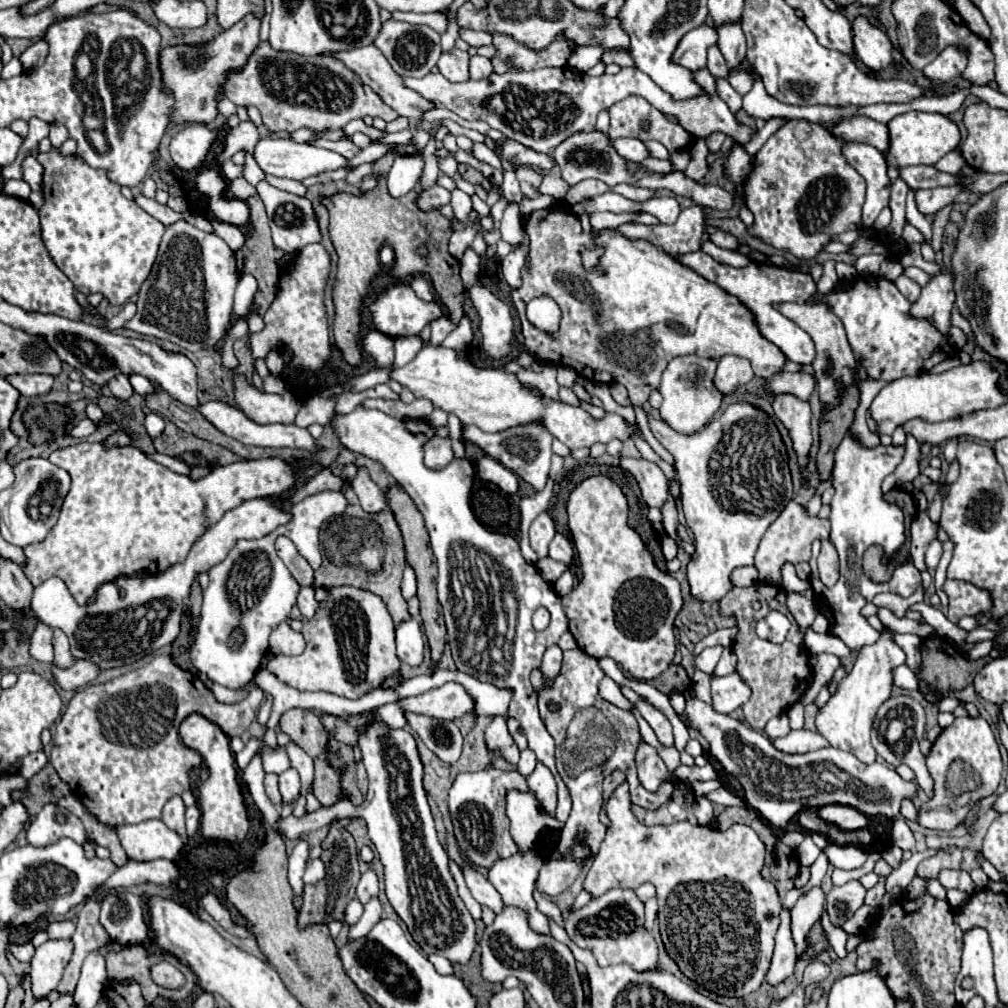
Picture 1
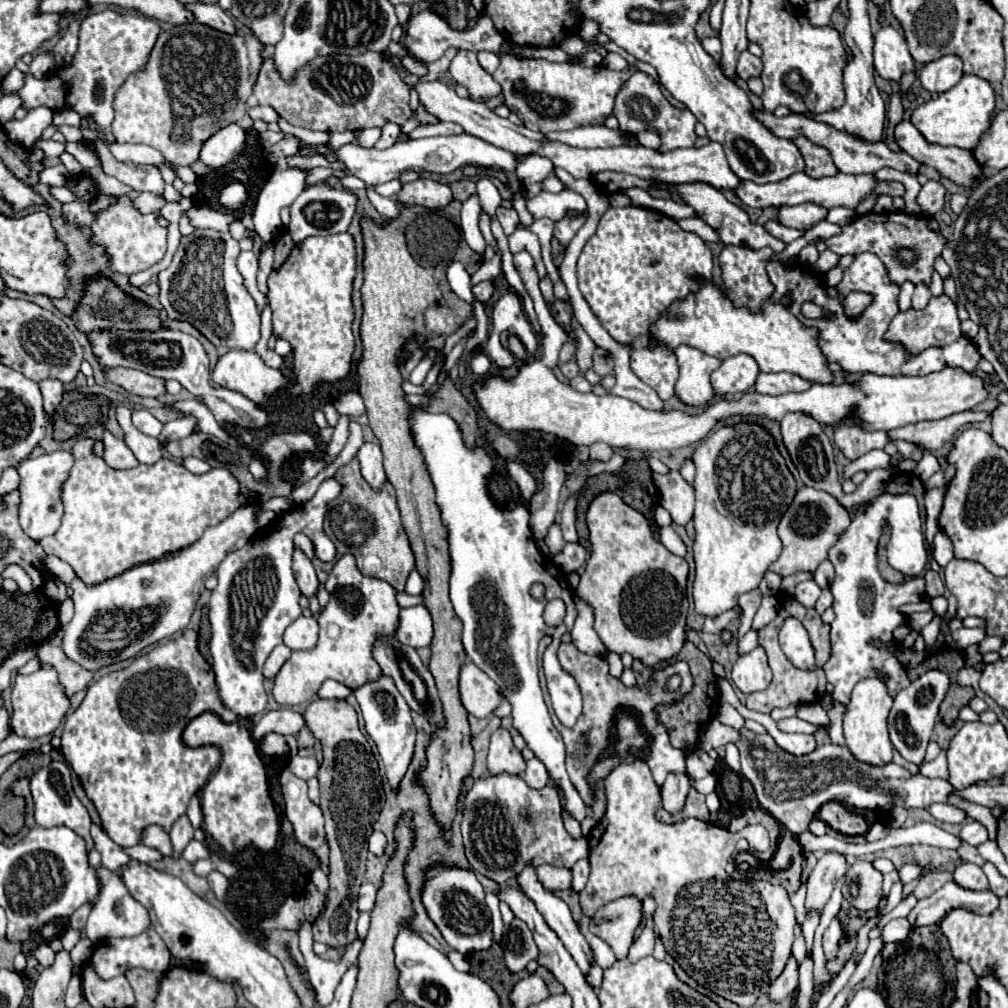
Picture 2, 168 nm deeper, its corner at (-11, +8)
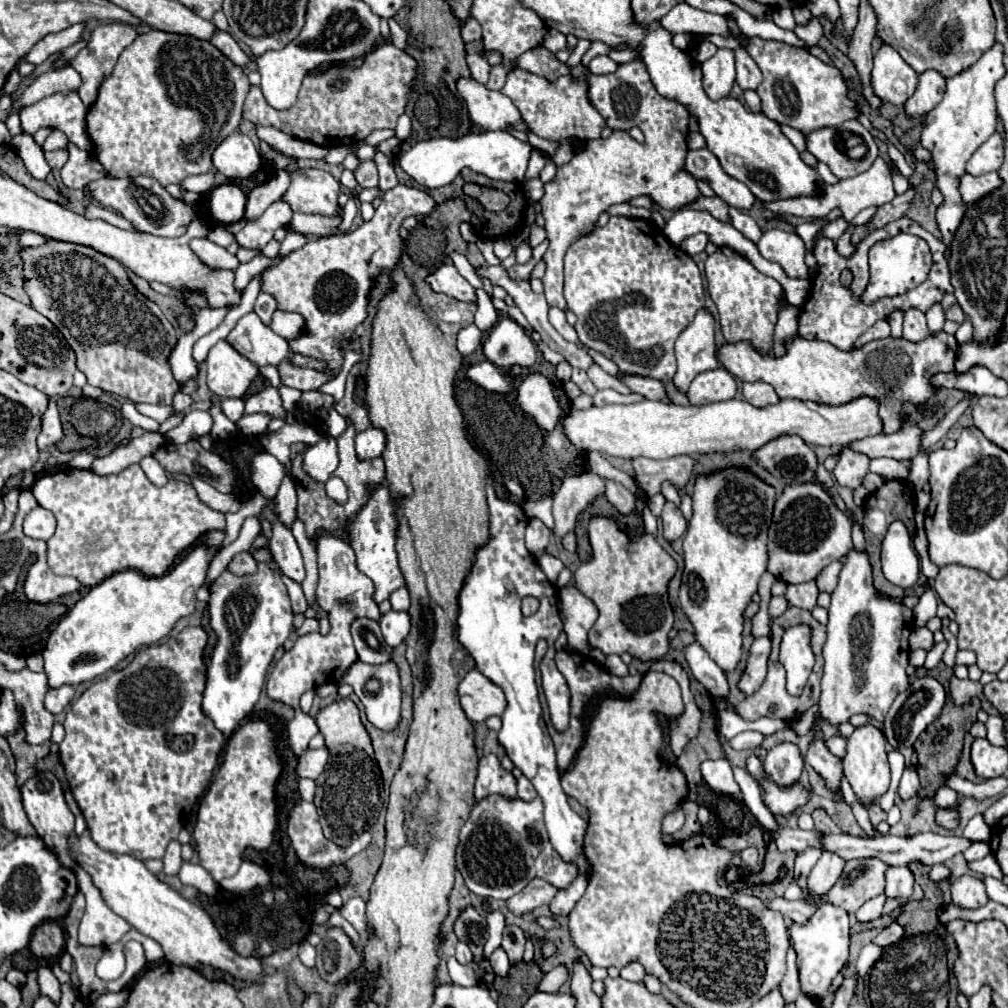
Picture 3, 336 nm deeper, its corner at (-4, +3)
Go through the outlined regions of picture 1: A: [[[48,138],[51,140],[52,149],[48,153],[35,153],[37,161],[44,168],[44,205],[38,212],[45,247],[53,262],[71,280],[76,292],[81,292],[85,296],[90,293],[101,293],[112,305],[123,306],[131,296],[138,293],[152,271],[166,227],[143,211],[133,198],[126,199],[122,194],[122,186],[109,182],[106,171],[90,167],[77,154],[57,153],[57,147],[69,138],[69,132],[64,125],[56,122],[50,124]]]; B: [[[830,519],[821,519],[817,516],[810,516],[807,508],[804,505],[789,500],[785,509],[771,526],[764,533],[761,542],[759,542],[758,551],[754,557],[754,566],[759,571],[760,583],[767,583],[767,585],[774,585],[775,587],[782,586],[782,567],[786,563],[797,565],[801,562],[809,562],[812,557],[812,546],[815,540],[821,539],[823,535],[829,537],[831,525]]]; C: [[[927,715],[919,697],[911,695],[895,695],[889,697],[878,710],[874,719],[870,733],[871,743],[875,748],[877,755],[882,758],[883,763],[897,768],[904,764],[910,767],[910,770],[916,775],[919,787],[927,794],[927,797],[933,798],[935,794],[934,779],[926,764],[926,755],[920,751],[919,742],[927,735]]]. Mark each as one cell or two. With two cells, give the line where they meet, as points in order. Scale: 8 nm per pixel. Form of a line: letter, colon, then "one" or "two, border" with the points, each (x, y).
A: one
B: one
C: one

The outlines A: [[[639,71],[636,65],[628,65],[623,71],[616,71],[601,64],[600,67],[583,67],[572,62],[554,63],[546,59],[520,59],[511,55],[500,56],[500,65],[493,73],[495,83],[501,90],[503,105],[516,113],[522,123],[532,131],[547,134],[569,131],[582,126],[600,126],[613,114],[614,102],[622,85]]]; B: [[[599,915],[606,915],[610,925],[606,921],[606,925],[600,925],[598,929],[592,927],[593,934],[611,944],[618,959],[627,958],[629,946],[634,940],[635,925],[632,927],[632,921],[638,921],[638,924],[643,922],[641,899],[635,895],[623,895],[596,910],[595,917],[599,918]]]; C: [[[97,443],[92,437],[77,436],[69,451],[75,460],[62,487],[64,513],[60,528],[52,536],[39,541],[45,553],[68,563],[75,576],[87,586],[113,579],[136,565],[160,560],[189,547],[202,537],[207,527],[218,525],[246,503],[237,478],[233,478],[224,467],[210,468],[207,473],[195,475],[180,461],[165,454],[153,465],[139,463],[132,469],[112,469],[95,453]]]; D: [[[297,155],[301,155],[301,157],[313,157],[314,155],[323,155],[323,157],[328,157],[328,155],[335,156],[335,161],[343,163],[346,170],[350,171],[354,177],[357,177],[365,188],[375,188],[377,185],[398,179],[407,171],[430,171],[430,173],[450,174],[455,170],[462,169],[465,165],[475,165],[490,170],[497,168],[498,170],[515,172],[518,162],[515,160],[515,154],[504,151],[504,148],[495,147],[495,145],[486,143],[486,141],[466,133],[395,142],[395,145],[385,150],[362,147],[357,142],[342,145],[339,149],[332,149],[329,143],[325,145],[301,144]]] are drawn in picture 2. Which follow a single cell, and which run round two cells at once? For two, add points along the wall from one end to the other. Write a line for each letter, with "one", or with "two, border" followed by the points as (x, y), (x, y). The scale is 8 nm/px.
A: one
B: one
C: one
D: one

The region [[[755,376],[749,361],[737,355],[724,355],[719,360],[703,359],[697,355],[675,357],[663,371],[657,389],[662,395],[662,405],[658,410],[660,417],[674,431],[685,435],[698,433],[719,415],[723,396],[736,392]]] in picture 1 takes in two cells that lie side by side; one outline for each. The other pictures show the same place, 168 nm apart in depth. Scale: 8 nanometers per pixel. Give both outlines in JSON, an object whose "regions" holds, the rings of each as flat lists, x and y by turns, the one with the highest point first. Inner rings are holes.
{"regions":[[[697,355,675,357,667,364,657,389,662,395,662,405,658,411,662,421,674,431,685,435,698,433,721,412,724,397,713,383,717,365,718,360,703,359]],[[724,355,718,360,713,383,716,389,725,396,736,392,755,376,747,359,737,355]]]}

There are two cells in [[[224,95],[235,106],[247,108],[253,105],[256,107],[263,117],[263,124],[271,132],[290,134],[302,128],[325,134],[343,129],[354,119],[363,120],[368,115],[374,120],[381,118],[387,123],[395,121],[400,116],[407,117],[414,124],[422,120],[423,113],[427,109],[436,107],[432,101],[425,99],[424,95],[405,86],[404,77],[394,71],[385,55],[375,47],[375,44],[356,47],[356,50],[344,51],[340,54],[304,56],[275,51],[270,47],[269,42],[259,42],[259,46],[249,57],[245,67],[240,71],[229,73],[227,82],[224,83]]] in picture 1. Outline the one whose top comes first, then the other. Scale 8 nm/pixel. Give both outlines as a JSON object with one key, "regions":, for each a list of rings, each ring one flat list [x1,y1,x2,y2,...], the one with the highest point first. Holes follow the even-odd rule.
{"regions":[[[259,42,256,51,253,51,245,67,240,71,229,73,227,82,224,83,224,95,230,99,235,106,244,108,256,107,263,117,263,124,271,132,297,132,298,129,309,129,310,131,325,134,326,132,343,129,347,123,354,119,364,117,381,118,389,123,400,117,397,111,386,105,381,97,369,86,361,81,345,63,335,59,332,55,304,56,290,54,289,52,275,51,269,42]],[[375,44,366,47,356,47,356,50,332,54,332,56,345,63,346,67,349,67,355,75,358,75,365,86,371,87,386,105,392,107,401,117,407,117,413,124,418,122,418,120,422,120,423,113,427,109,434,109,436,107,432,101,425,99,424,95,420,95,417,91,405,86,404,77,394,71,385,55,381,53,380,49,375,47]]]}

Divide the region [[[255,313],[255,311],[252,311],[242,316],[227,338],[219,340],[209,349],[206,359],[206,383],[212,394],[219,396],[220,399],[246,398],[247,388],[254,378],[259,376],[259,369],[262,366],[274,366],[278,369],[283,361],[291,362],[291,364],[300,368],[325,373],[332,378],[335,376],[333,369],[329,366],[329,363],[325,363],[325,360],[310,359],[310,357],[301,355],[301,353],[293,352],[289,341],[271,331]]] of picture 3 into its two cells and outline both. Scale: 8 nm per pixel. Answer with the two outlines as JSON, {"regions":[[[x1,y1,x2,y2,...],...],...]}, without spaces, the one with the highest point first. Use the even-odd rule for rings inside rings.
{"regions":[[[252,311,242,316,226,338,226,341,229,342,237,352,240,352,242,356,249,359,255,367,261,369,262,366,274,366,278,369,278,366,281,365,283,361,288,361,300,368,316,370,332,378,335,376,333,369,329,366,329,363,325,363,325,360,310,359,310,357,301,355,301,353,293,352,290,348,289,341,271,331,255,313,255,311]],[[226,339,219,340,209,349,206,359,207,385,211,393,223,398,246,398,247,388,259,369]]]}

